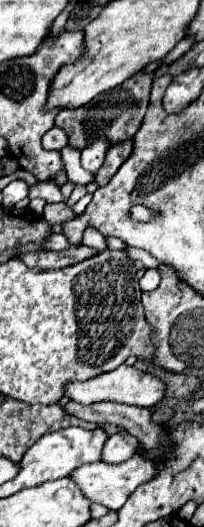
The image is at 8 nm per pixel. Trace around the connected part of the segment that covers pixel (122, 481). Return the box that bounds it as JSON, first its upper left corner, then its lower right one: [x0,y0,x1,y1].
[70,453,156,511]

